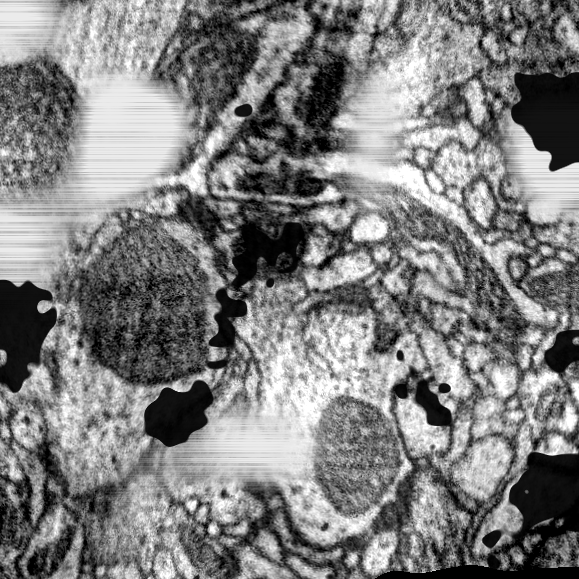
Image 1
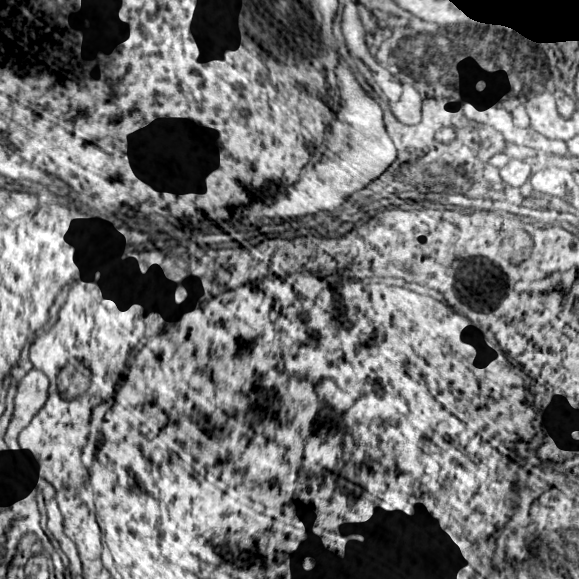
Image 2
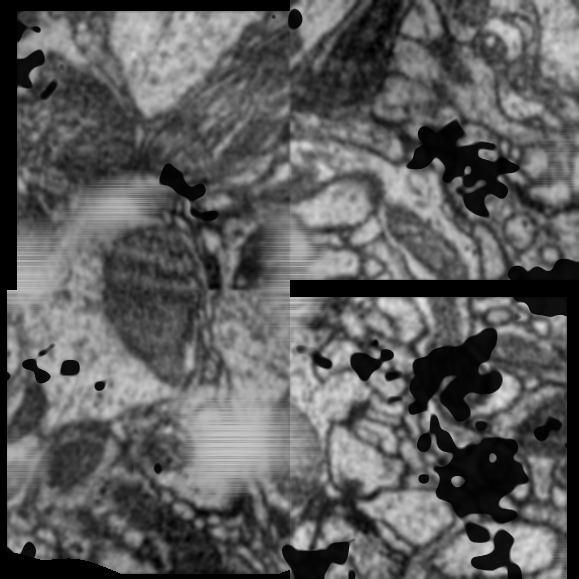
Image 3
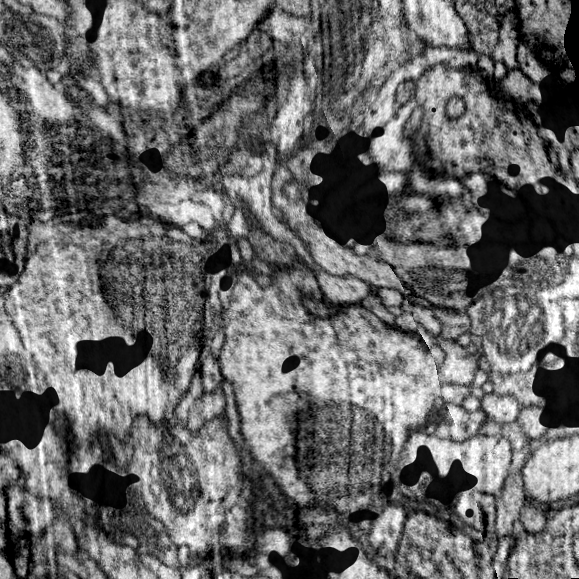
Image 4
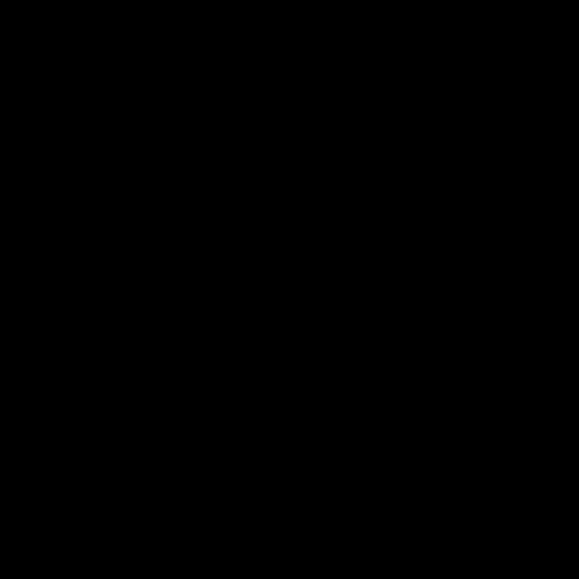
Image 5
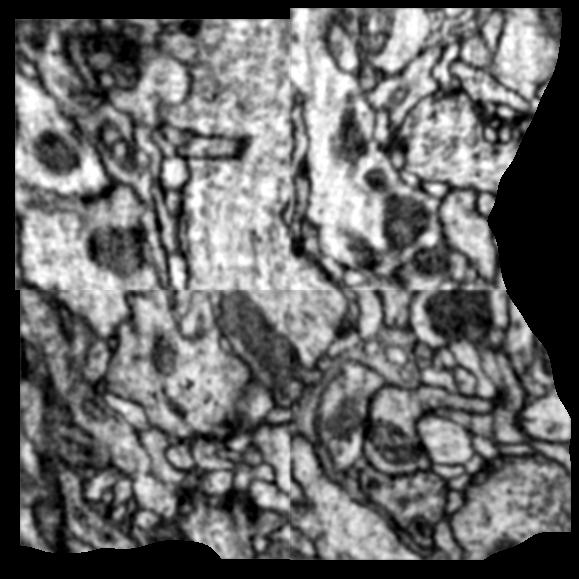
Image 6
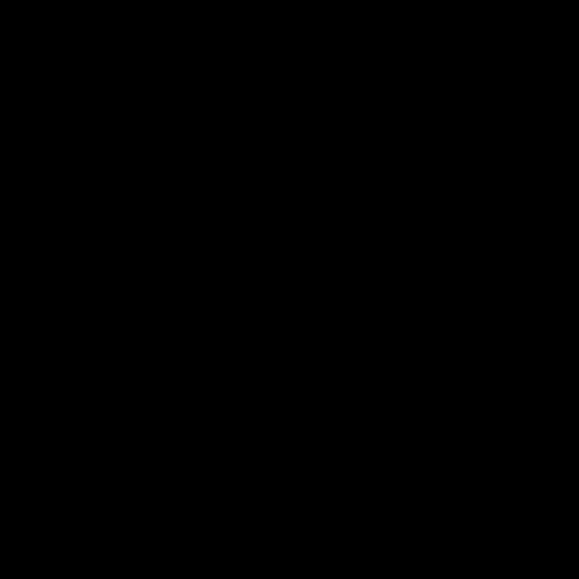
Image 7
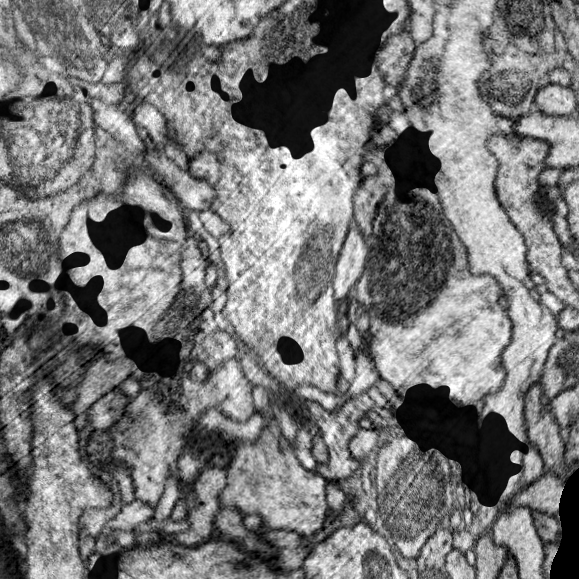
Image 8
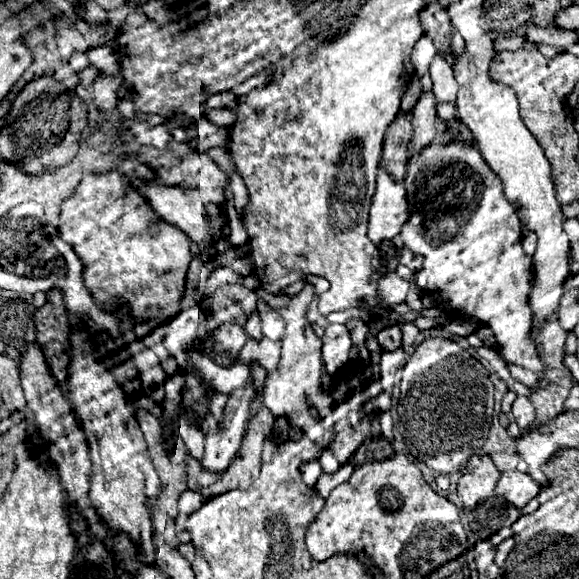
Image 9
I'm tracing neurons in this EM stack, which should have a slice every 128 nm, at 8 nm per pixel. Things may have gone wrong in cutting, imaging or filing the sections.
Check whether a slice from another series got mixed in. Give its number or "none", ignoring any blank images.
2

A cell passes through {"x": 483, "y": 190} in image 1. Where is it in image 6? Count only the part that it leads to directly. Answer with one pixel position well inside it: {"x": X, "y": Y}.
{"x": 466, "y": 230}

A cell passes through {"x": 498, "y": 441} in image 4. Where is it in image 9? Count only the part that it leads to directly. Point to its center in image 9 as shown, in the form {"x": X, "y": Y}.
{"x": 516, "y": 486}

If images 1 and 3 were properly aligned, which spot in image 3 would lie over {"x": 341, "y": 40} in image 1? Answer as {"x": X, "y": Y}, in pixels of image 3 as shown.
{"x": 359, "y": 27}

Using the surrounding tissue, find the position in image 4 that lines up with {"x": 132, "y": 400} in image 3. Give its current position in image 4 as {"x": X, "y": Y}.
{"x": 141, "y": 434}

